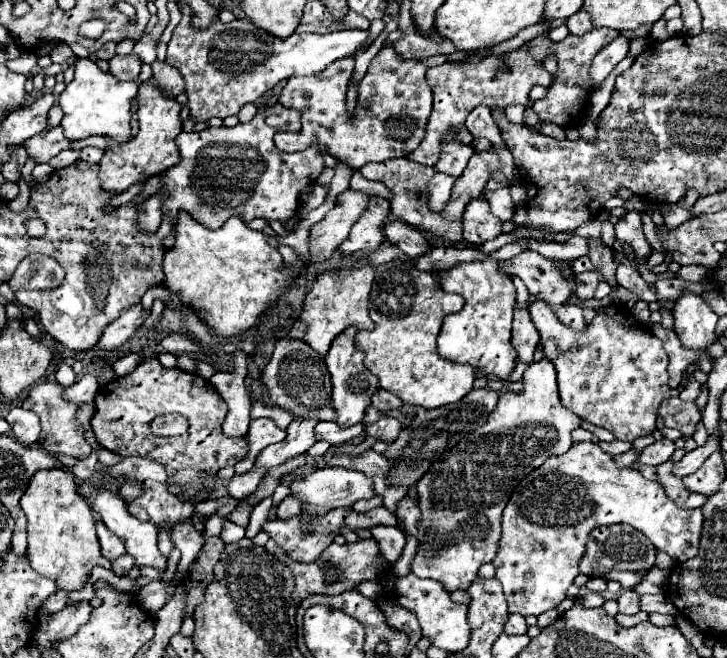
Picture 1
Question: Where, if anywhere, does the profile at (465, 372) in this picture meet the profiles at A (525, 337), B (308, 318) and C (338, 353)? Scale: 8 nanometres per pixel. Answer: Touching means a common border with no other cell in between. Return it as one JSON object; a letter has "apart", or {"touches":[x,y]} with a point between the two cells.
{"A":"apart","B":{"touches":[367,306]},"C":{"touches":[363,360]}}

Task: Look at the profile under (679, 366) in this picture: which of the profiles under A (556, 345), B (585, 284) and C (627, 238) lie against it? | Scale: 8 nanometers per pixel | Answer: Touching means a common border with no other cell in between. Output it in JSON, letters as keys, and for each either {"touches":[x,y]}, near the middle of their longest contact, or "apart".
{"A":{"touches":[666,355]},"B":"apart","C":"apart"}

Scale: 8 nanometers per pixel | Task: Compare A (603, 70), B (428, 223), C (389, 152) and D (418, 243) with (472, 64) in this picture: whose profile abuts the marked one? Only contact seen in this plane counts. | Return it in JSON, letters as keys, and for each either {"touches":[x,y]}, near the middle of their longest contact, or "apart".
{"A":"apart","B":{"touches":[418,163]},"C":{"touches":[428,115]},"D":"apart"}

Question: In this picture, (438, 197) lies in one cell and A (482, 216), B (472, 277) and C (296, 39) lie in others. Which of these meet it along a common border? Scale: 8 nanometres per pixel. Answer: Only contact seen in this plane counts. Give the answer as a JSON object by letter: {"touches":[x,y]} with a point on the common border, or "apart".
{"A":"apart","B":"apart","C":"apart"}

